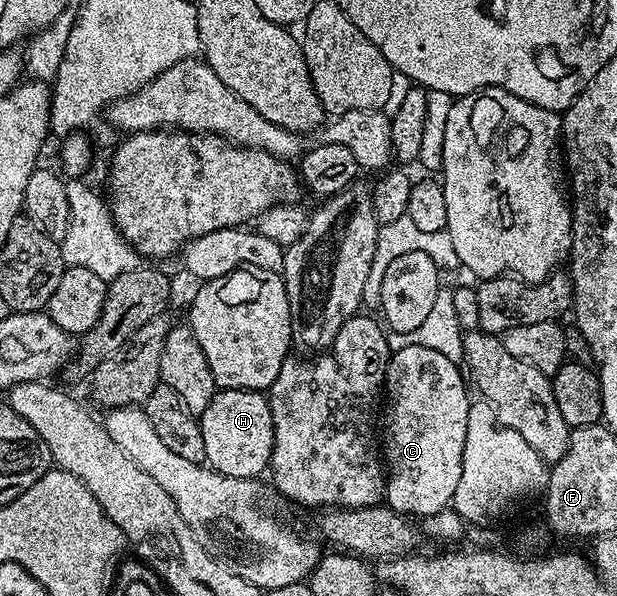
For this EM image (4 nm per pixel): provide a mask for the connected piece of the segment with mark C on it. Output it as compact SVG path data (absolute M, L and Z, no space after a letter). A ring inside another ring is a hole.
M420 346L398 347L387 362L385 398L391 401L391 419L385 434L385 502L399 514L426 516L452 505L472 404L459 369L449 356Z

